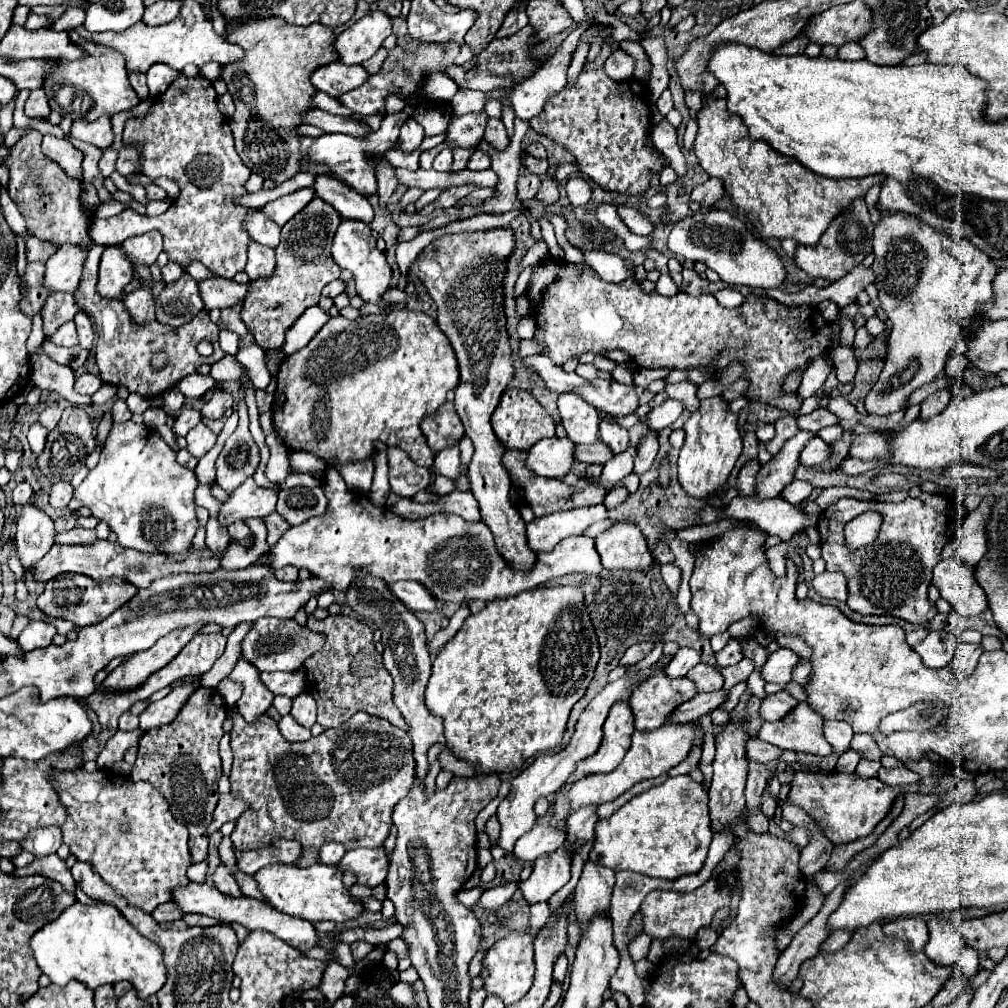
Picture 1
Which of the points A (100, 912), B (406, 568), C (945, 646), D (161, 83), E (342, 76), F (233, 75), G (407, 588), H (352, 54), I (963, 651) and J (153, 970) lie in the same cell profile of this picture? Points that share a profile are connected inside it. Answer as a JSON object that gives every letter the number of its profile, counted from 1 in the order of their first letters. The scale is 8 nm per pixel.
{"A":1,"B":2,"C":3,"D":4,"E":5,"F":6,"G":7,"H":8,"I":9,"J":1}

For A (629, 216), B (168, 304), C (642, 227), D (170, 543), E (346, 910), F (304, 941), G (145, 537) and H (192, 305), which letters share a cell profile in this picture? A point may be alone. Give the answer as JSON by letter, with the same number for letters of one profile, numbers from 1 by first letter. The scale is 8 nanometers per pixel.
{"A":1,"B":2,"C":1,"D":3,"E":4,"F":5,"G":3,"H":2}

